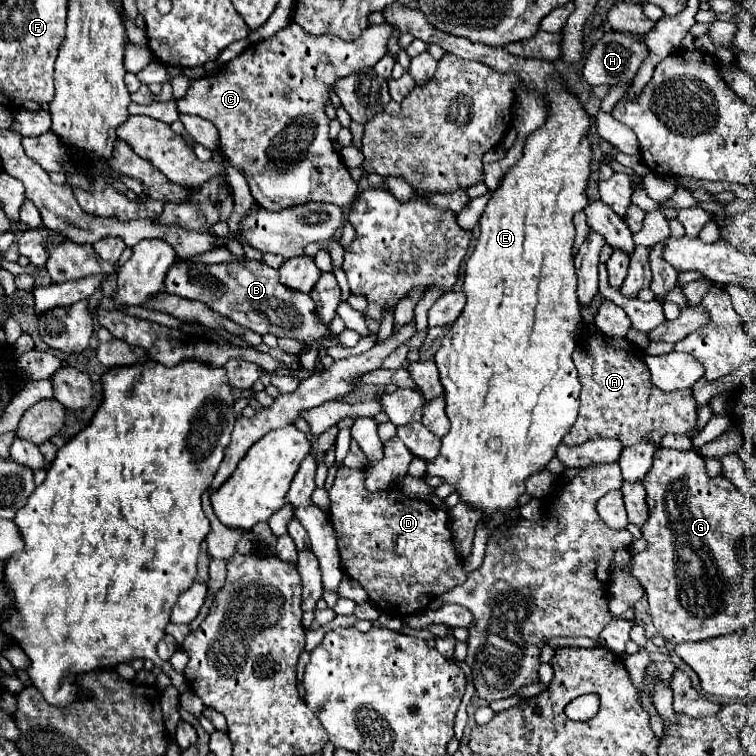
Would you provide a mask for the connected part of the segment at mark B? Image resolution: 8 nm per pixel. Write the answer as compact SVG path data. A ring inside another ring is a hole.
M244 259L244 261L218 263L218 265L182 263L182 269L174 265L166 277L164 291L190 301L202 301L216 313L260 335L272 333L274 337L290 337L306 347L312 347L316 341L322 339L336 339L330 327L318 319L312 297L308 293L300 293L284 287L278 281L278 271L260 261Z

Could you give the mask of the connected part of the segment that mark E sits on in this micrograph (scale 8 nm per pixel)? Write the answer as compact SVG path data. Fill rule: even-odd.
M550 83L550 107L548 107L548 117L546 123L532 131L522 149L520 161L508 169L508 173L502 177L498 189L490 195L490 201L480 217L480 227L482 233L478 237L478 245L474 247L474 253L466 261L466 275L464 275L464 293L466 293L466 307L462 309L460 317L450 325L448 333L442 337L442 347L436 353L436 365L440 371L440 379L444 385L444 399L446 399L446 415L452 423L450 431L446 437L442 437L442 449L440 455L432 461L426 461L426 475L431 477L442 477L448 483L454 483L462 501L470 503L472 507L480 509L482 513L494 513L494 511L510 511L518 507L518 497L526 491L524 479L530 477L532 473L538 473L544 469L544 465L554 457L556 445L562 441L562 437L568 433L568 429L576 421L576 413L580 407L580 381L576 375L576 367L572 361L572 353L576 349L576 337L580 335L580 305L576 299L576 271L574 271L574 215L580 213L588 205L586 189L590 181L590 161L592 161L592 147L590 147L590 115L584 109L584 103L568 89L568 87L558 87L558 83Z

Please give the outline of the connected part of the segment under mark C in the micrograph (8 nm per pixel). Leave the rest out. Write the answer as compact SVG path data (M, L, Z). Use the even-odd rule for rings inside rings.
M288 23L272 37L250 43L244 53L240 53L216 73L190 81L186 95L176 101L176 109L178 113L198 115L216 125L220 135L220 155L232 161L234 167L246 177L252 197L262 209L280 211L282 207L292 207L308 201L324 201L346 207L356 197L358 183L350 177L328 137L330 121L324 113L326 103L330 101L328 93L338 79L358 73L360 69L374 67L374 63L386 55L390 33L392 25L388 23L370 25L366 33L356 41L342 41L336 35L312 37L304 33L296 23Z

